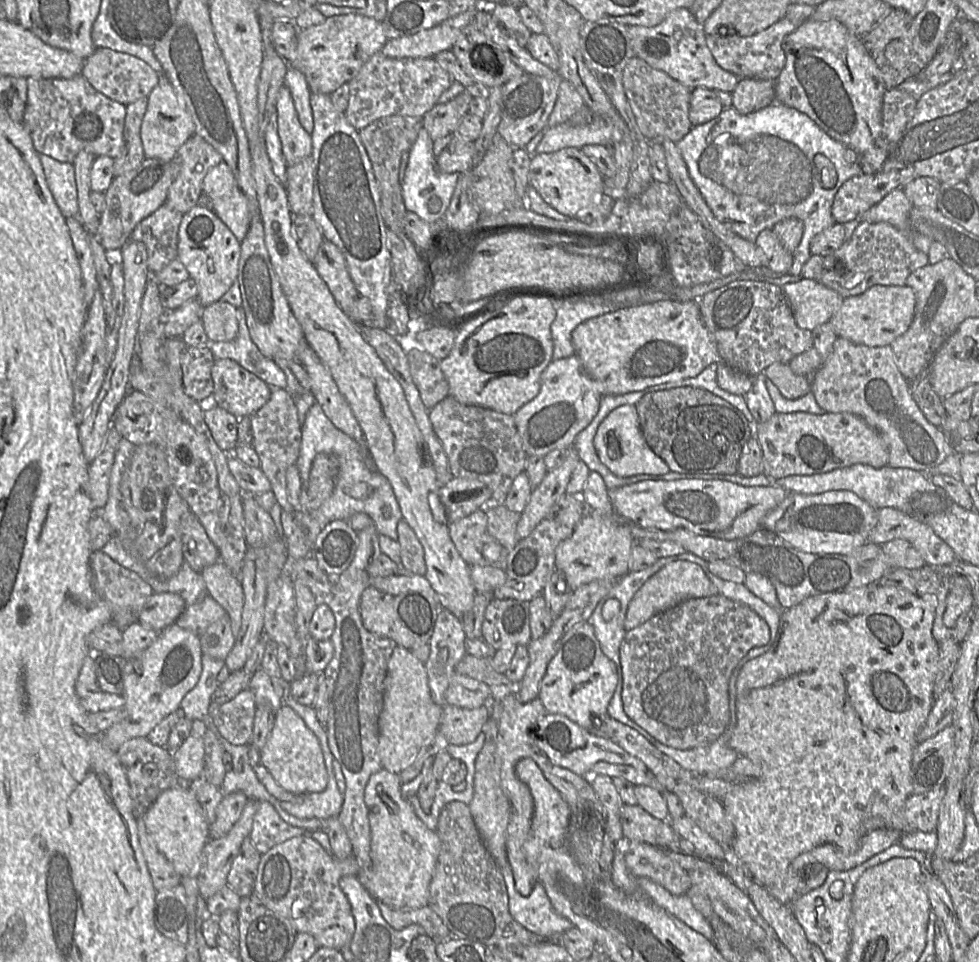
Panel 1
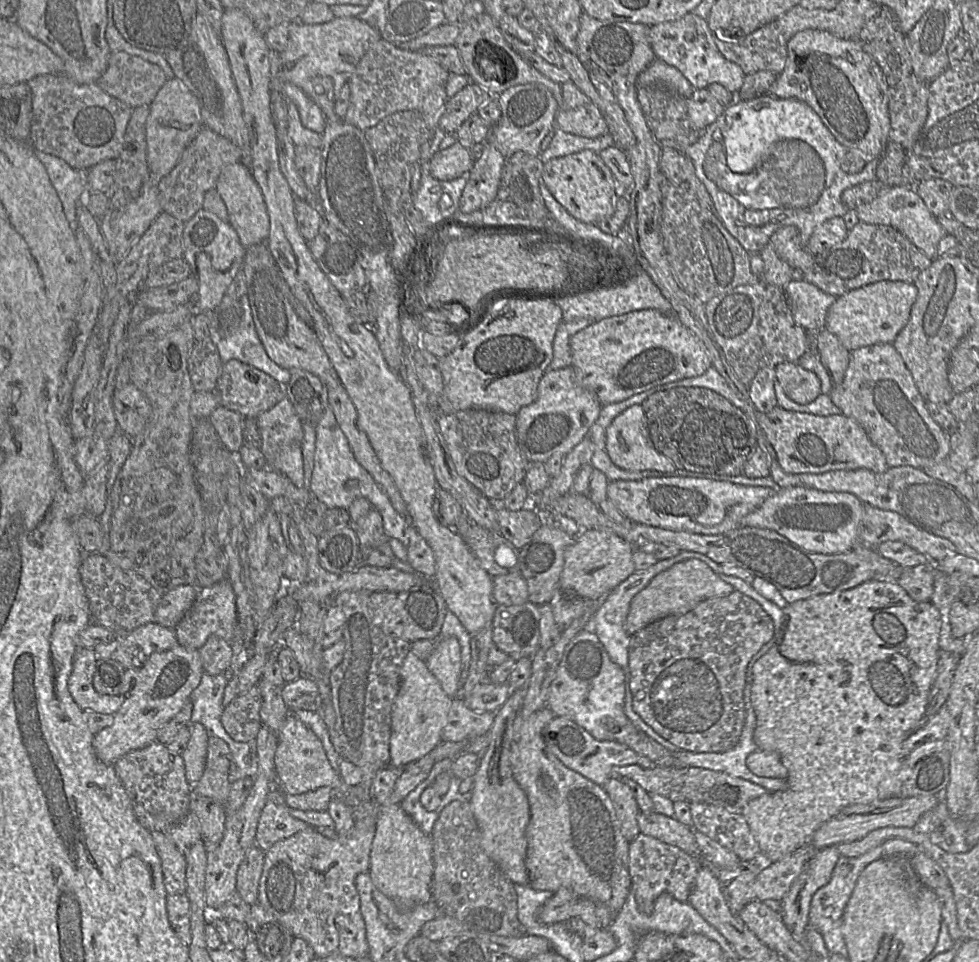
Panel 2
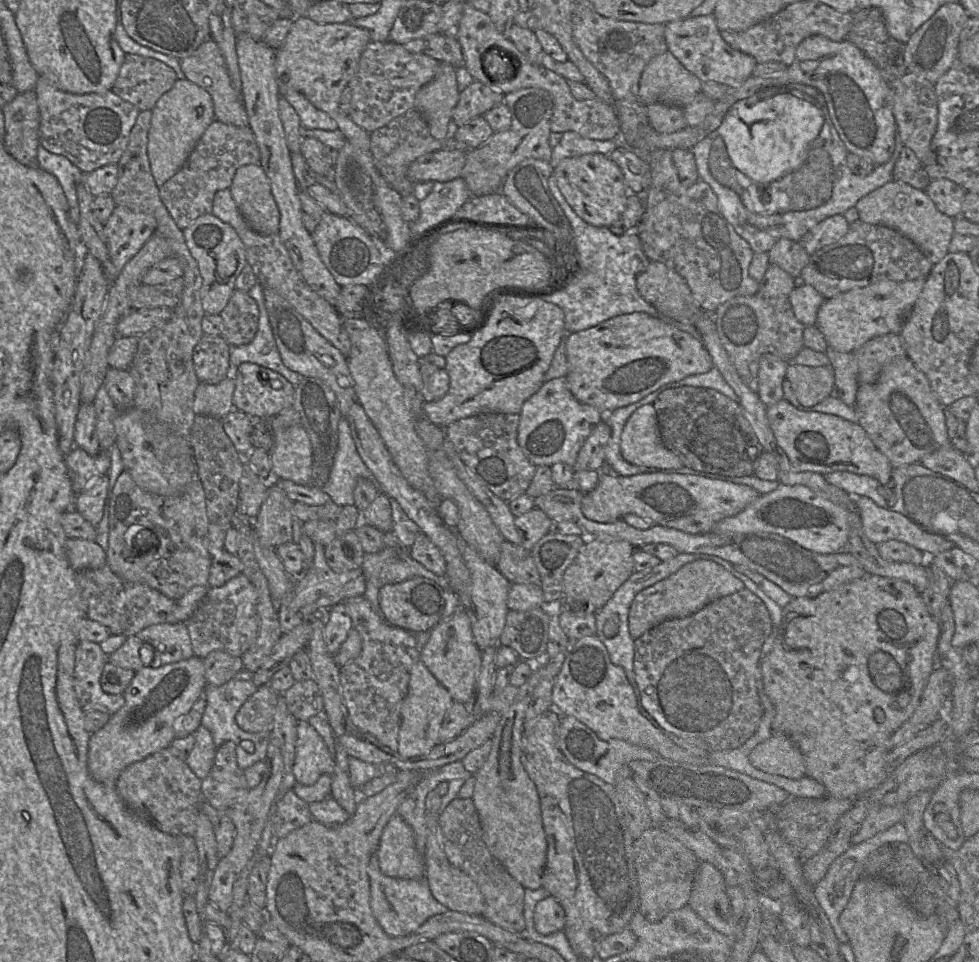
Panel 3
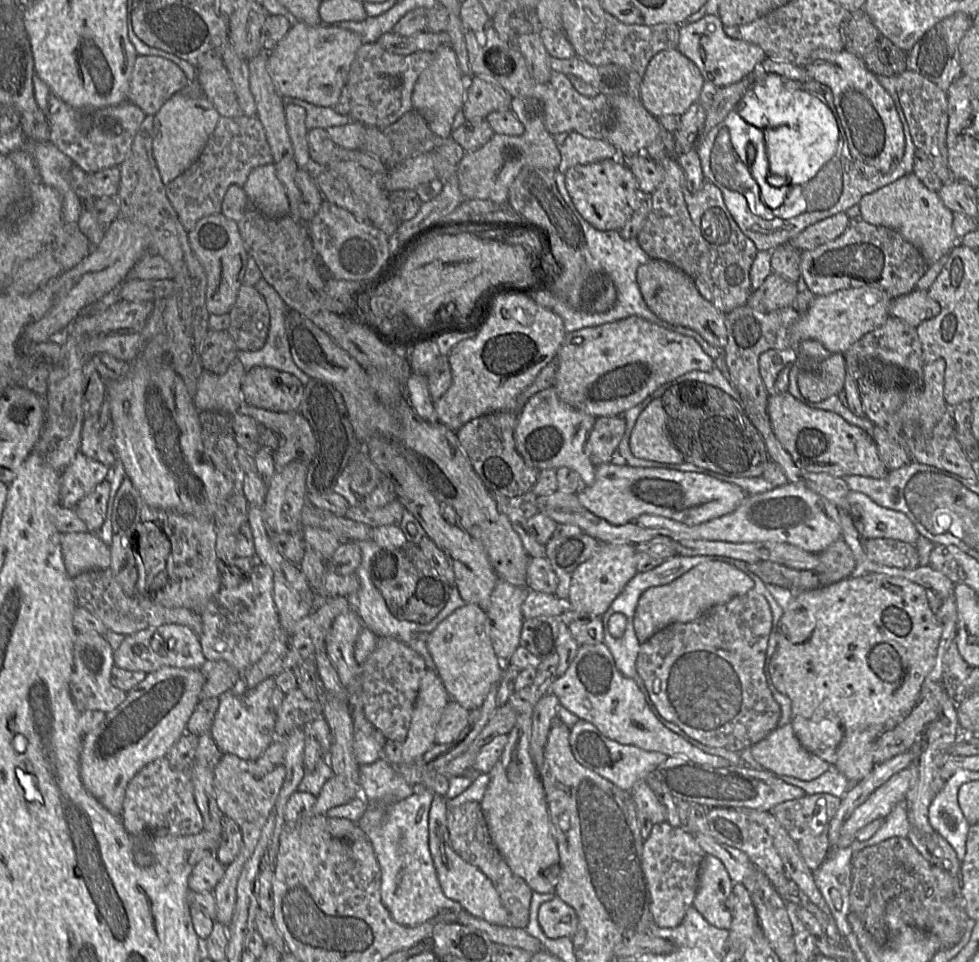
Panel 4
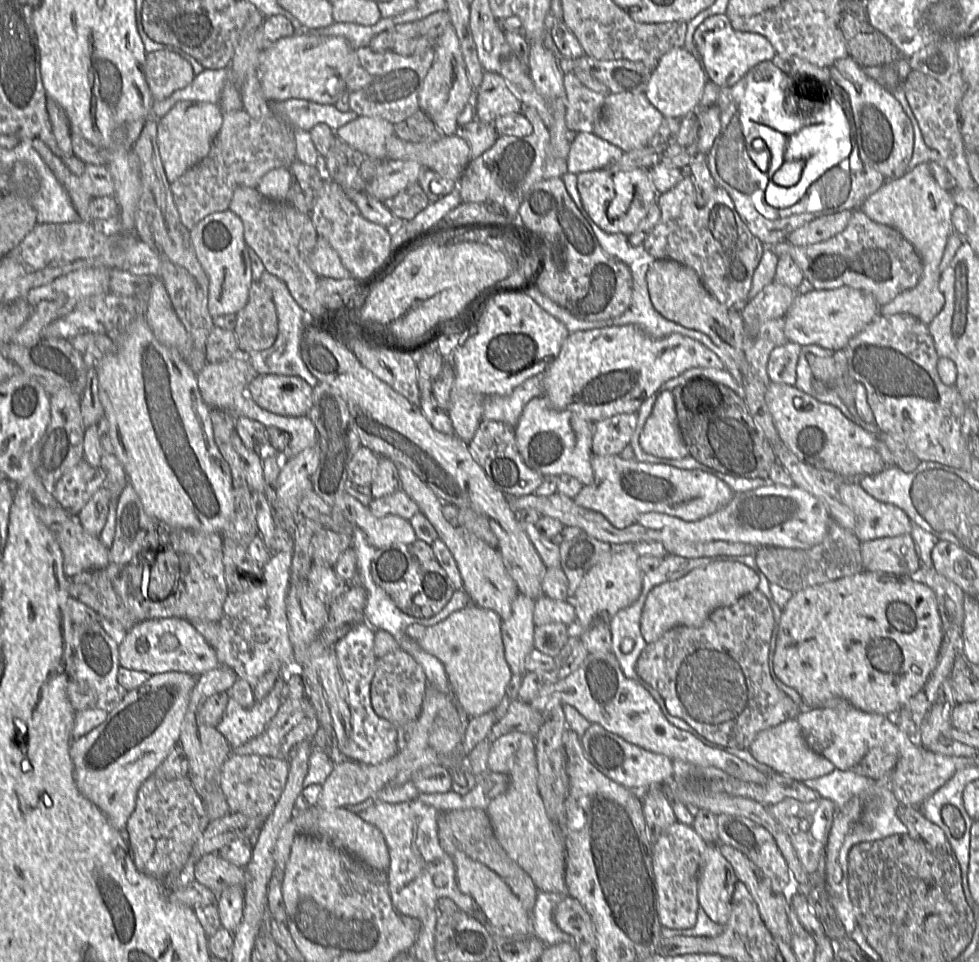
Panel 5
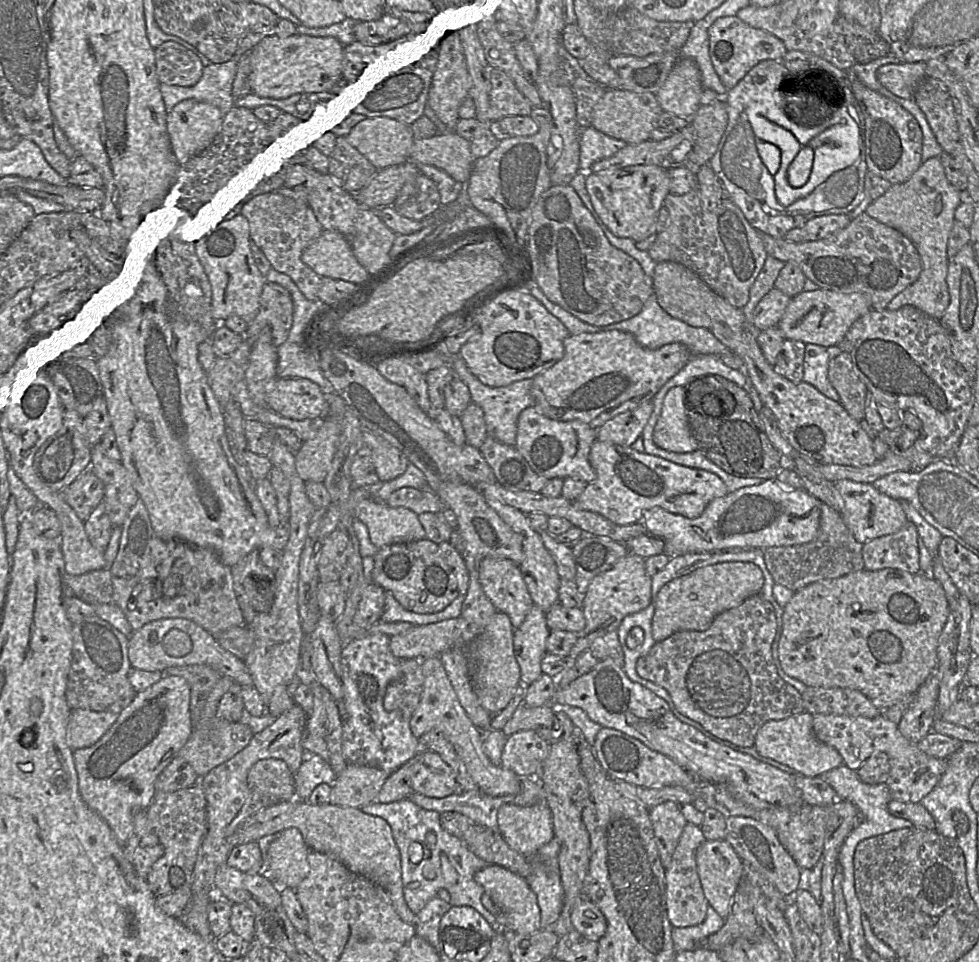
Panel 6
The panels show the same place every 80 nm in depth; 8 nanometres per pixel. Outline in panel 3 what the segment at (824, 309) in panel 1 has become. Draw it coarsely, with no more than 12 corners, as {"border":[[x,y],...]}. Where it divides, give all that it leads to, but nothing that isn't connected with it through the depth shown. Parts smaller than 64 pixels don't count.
{"border":[[804,284],[787,298],[799,322],[816,325],[826,300]]}

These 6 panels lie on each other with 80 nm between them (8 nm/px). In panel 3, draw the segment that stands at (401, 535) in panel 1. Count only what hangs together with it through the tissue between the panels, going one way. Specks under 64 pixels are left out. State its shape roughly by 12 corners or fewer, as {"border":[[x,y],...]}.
{"border":[[415,534],[408,555],[438,577],[447,578],[440,549]]}

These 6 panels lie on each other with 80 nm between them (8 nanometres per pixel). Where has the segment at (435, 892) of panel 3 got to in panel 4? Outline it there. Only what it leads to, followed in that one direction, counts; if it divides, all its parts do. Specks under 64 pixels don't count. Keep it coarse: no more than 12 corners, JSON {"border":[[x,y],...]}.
{"border":[[446,799],[429,812],[429,849],[443,893],[509,926],[491,880],[454,851]]}

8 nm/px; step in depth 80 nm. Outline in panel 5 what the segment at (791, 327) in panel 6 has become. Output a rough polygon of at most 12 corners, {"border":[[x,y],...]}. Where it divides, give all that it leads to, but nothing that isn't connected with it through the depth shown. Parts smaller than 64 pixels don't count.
{"border":[[848,286],[797,295],[784,334],[836,352],[880,314]]}

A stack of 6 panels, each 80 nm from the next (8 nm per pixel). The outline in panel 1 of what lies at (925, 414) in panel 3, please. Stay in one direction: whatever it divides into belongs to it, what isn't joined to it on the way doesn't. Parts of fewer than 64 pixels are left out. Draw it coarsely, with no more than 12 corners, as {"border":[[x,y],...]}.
{"border":[[838,337],[810,380],[829,413],[880,434],[888,466],[931,472],[953,453],[891,345]]}

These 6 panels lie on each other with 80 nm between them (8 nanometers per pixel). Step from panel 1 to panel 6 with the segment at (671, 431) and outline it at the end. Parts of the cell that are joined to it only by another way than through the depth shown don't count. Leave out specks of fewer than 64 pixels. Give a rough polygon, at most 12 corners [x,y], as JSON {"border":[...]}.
{"border":[[718,375],[685,387],[697,450],[775,479],[786,457],[748,392]]}

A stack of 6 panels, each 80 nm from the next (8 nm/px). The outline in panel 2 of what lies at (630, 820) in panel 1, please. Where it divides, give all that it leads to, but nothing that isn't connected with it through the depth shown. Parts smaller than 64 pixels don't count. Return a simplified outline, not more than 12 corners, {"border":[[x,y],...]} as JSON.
{"border":[[641,811],[640,834],[701,859],[695,830],[674,816]]}

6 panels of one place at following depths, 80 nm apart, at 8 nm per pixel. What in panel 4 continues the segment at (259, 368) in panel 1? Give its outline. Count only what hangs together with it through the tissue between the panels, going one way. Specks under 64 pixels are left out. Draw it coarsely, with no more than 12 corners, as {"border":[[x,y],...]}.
{"border":[[265,279],[254,288],[270,313],[267,341],[260,350],[238,350],[246,370],[273,368],[306,385],[286,347],[289,307]]}

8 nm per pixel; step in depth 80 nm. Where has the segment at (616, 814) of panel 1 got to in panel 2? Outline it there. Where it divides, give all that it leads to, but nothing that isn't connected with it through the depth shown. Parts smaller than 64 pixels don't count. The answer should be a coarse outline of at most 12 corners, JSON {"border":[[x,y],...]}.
{"border":[[618,777],[602,787],[615,807],[624,837],[640,834],[634,792]]}

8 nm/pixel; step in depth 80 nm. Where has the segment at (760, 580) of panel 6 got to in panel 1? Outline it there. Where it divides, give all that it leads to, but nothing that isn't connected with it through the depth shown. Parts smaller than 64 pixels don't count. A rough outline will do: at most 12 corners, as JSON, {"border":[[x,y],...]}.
{"border":[[670,562],[635,593],[630,631],[685,600],[718,595],[701,566]]}

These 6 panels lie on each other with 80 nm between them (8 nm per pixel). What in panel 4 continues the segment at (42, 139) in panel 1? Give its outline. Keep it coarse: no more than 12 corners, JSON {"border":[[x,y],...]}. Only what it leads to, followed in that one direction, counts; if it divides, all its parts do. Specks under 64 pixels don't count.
{"border":[[50,93],[49,141],[86,174],[119,166],[145,116]]}

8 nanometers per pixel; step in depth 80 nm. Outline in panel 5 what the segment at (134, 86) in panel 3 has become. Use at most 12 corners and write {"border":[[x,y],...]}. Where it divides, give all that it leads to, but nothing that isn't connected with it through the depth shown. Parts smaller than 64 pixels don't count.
{"border":[[147,53],[144,76],[154,102],[196,75],[178,53]]}

